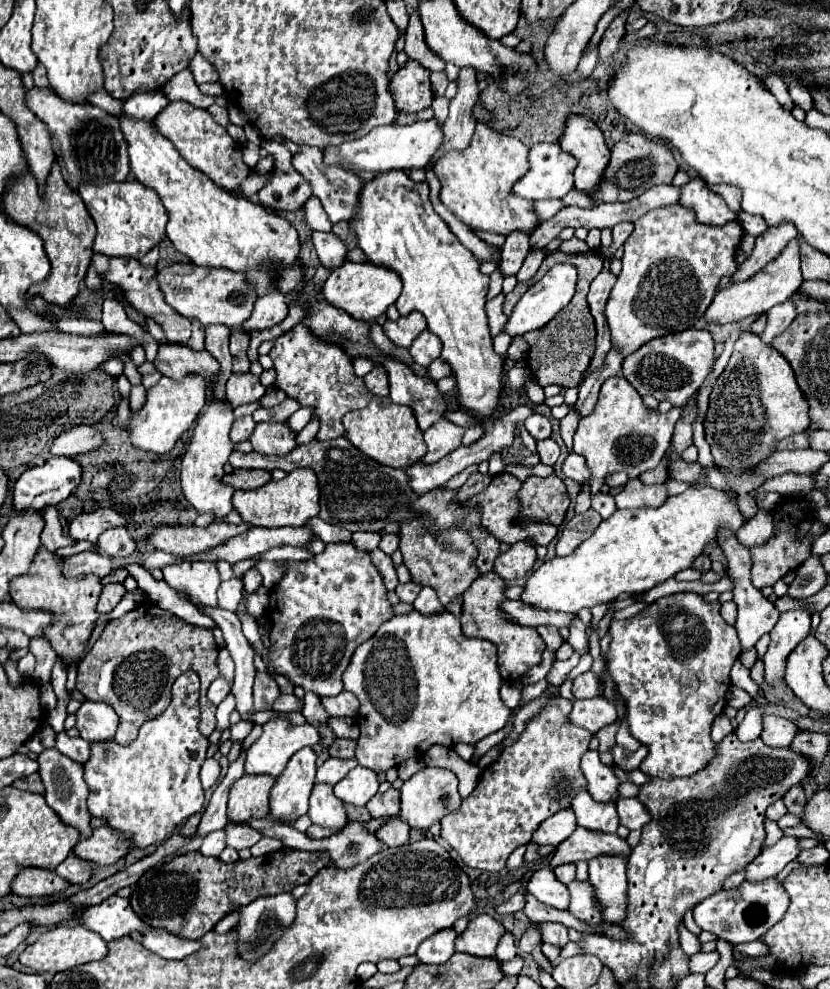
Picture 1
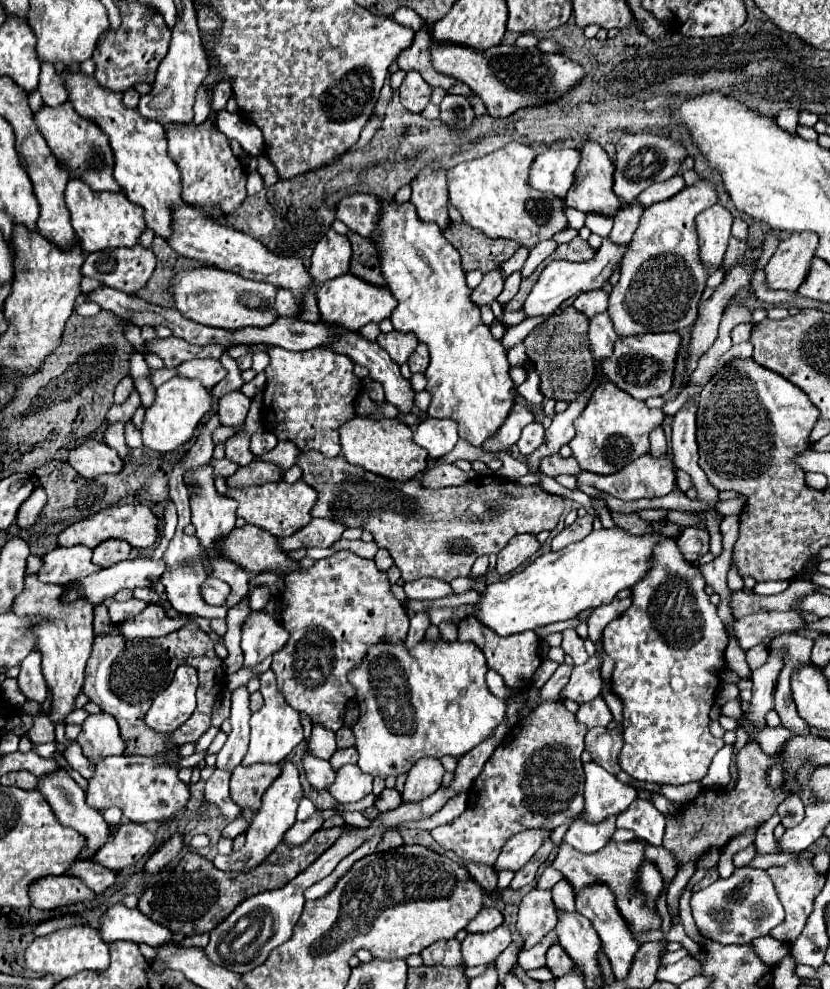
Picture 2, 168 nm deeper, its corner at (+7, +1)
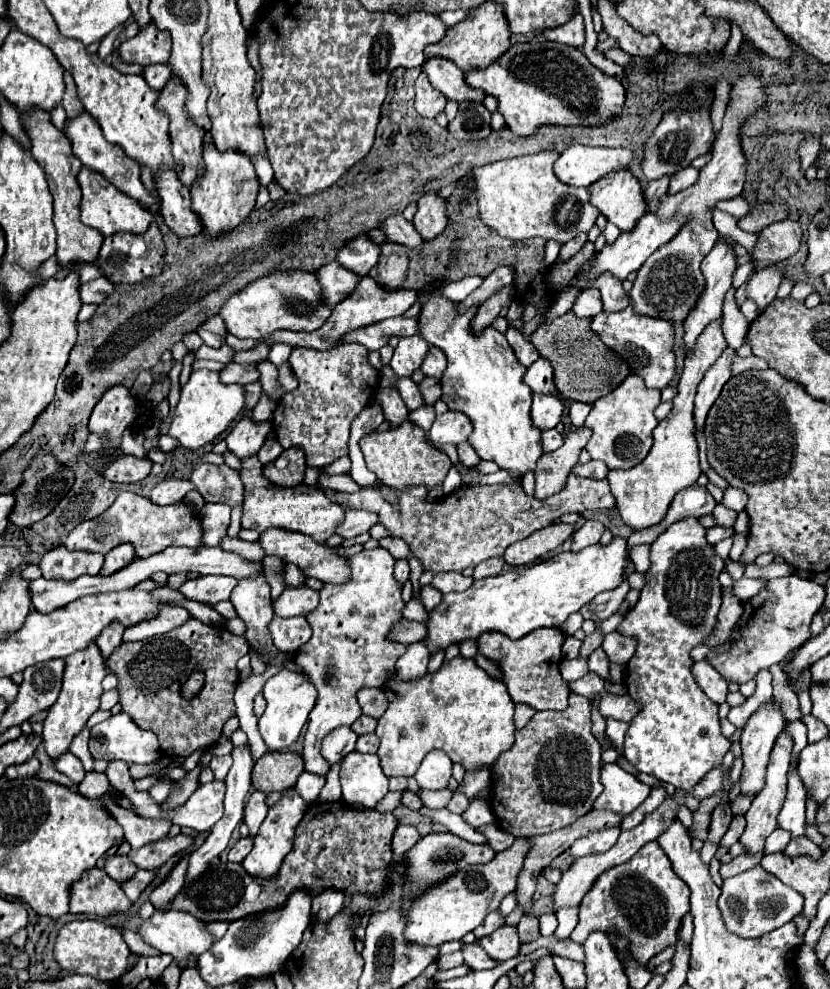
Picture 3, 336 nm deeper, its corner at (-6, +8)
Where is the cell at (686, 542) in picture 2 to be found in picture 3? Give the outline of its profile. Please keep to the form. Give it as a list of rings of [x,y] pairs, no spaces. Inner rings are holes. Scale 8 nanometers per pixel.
[[[713,526],[713,528],[709,528],[707,532],[705,532],[705,538],[707,538],[707,542],[711,544],[711,546],[715,546],[717,542],[721,542],[723,538],[729,538],[733,534],[733,530],[729,530],[729,528],[721,528],[721,526]]]

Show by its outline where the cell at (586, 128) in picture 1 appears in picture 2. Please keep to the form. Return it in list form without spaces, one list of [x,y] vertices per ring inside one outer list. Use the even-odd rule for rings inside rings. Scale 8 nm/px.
[[[586,141],[580,151],[582,151],[582,163],[580,163],[580,167],[576,171],[576,183],[566,195],[566,205],[574,207],[578,211],[584,211],[584,213],[600,213],[600,215],[614,217],[616,211],[622,207],[622,201],[612,191],[612,185],[614,185],[614,163],[610,161],[606,151],[598,143]]]

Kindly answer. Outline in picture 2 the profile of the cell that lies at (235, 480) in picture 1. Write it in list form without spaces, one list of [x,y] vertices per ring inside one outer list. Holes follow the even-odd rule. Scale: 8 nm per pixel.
[[[254,459],[250,465],[240,467],[228,481],[228,487],[246,487],[246,485],[264,485],[264,483],[276,483],[282,481],[282,469],[274,463],[258,461]]]

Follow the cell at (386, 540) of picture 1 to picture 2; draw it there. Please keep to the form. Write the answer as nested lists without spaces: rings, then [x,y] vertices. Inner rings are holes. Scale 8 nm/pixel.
[[[378,549],[374,561],[376,561],[376,567],[378,567],[380,571],[388,571],[388,569],[394,565],[394,561],[392,561],[390,553],[386,553],[386,549]]]

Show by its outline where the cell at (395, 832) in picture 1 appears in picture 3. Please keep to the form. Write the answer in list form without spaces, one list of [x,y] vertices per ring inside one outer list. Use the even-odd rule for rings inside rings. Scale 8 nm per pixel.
[[[397,826],[395,834],[393,834],[393,854],[395,858],[403,856],[409,848],[413,848],[419,840],[419,832],[415,826]]]

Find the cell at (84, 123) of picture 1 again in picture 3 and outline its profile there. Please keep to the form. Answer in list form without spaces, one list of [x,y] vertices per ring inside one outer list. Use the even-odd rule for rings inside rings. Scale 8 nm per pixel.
[[[83,110],[79,116],[67,118],[65,128],[63,128],[63,134],[69,138],[69,142],[73,146],[73,152],[81,158],[83,166],[101,172],[115,188],[119,188],[121,192],[125,192],[131,198],[139,200],[145,208],[151,208],[153,206],[155,198],[143,188],[143,184],[139,180],[139,164],[137,162],[131,162],[131,158],[127,158],[127,154],[123,154],[123,148],[121,146],[115,146],[115,144],[111,144],[111,142],[105,140],[99,122],[89,112]]]

